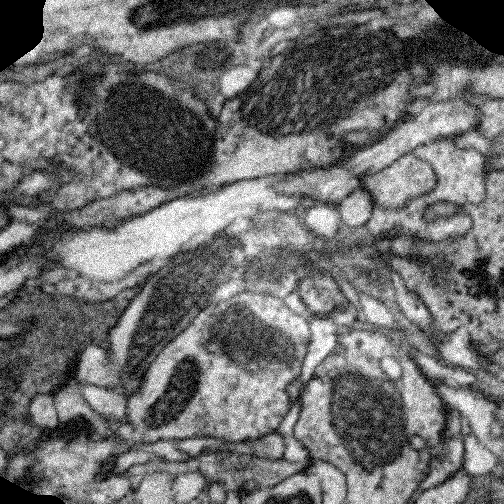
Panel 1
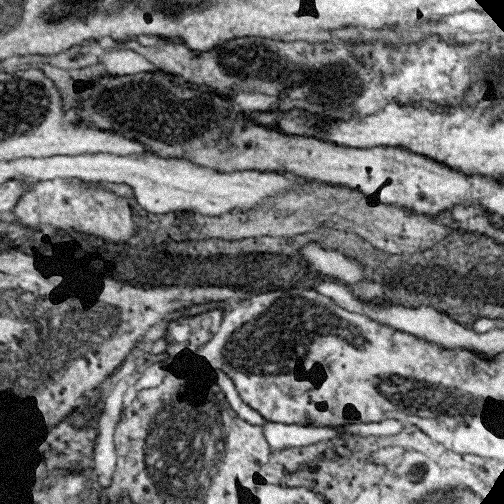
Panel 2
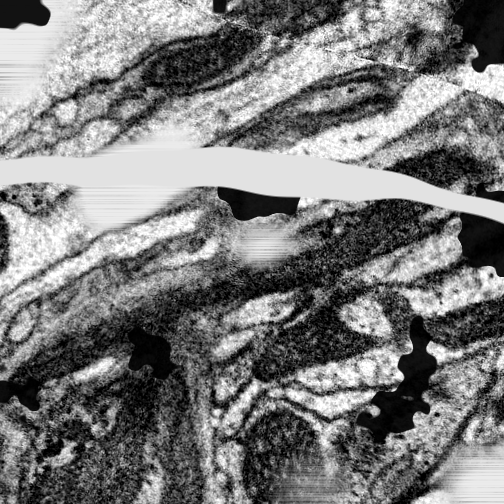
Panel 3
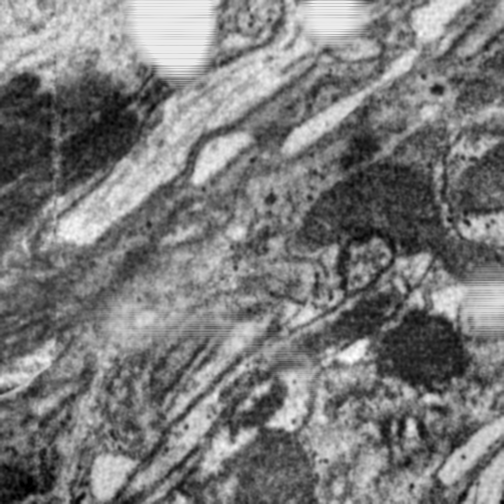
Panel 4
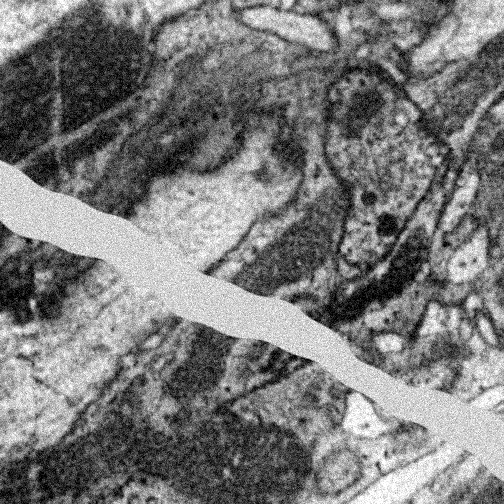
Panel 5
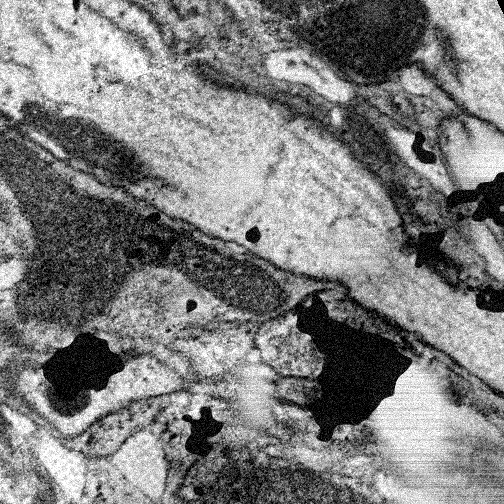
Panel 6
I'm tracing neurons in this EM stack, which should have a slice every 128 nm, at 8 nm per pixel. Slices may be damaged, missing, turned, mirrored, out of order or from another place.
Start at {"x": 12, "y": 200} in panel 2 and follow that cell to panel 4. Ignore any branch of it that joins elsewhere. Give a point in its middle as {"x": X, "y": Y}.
{"x": 353, "y": 48}

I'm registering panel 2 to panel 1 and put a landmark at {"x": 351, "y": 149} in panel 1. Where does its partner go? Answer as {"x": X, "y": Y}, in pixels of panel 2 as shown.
{"x": 127, "y": 180}

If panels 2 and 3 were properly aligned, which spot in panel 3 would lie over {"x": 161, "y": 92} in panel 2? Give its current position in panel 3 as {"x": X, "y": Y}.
{"x": 97, "y": 139}

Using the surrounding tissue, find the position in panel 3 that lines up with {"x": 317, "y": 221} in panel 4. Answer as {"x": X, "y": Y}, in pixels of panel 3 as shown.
{"x": 192, "y": 316}

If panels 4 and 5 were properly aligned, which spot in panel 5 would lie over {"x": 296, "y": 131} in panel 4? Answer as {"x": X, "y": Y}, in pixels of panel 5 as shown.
{"x": 294, "y": 126}

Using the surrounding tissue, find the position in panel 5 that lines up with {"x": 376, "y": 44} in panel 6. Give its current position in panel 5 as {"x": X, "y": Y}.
{"x": 107, "y": 48}

